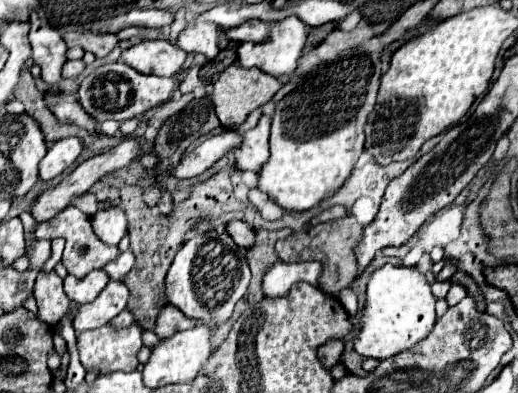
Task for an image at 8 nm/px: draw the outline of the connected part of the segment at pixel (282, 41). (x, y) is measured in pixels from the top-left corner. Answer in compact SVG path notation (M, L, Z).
M300 19L278 21L268 41L240 45L238 63L242 67L258 67L272 77L292 75L302 57L306 37L308 27Z

